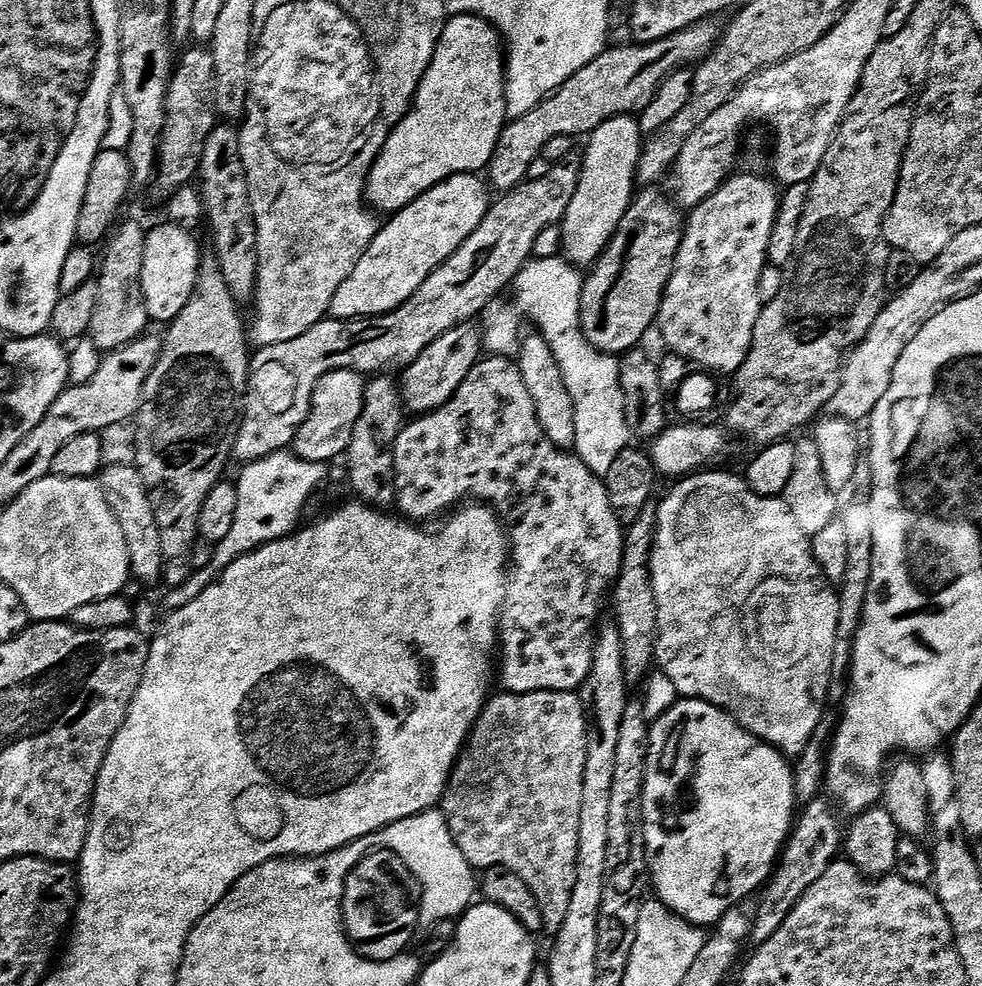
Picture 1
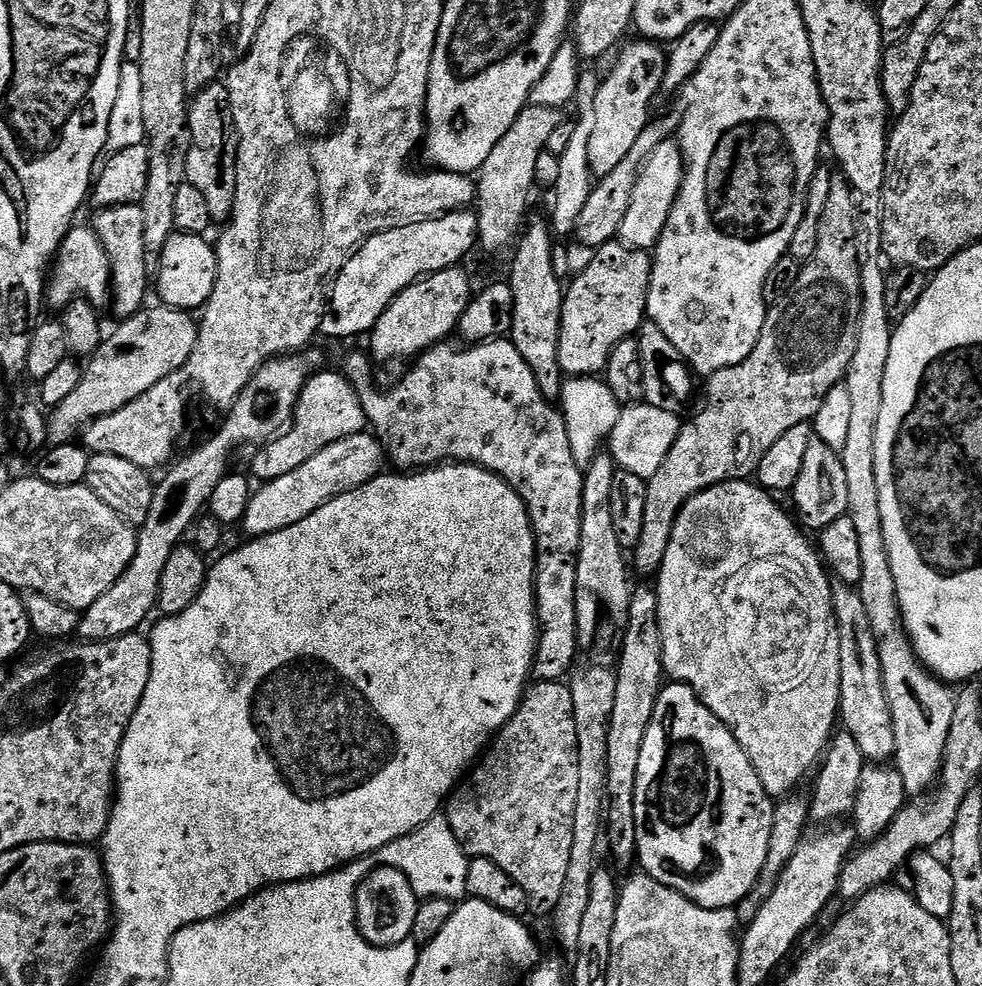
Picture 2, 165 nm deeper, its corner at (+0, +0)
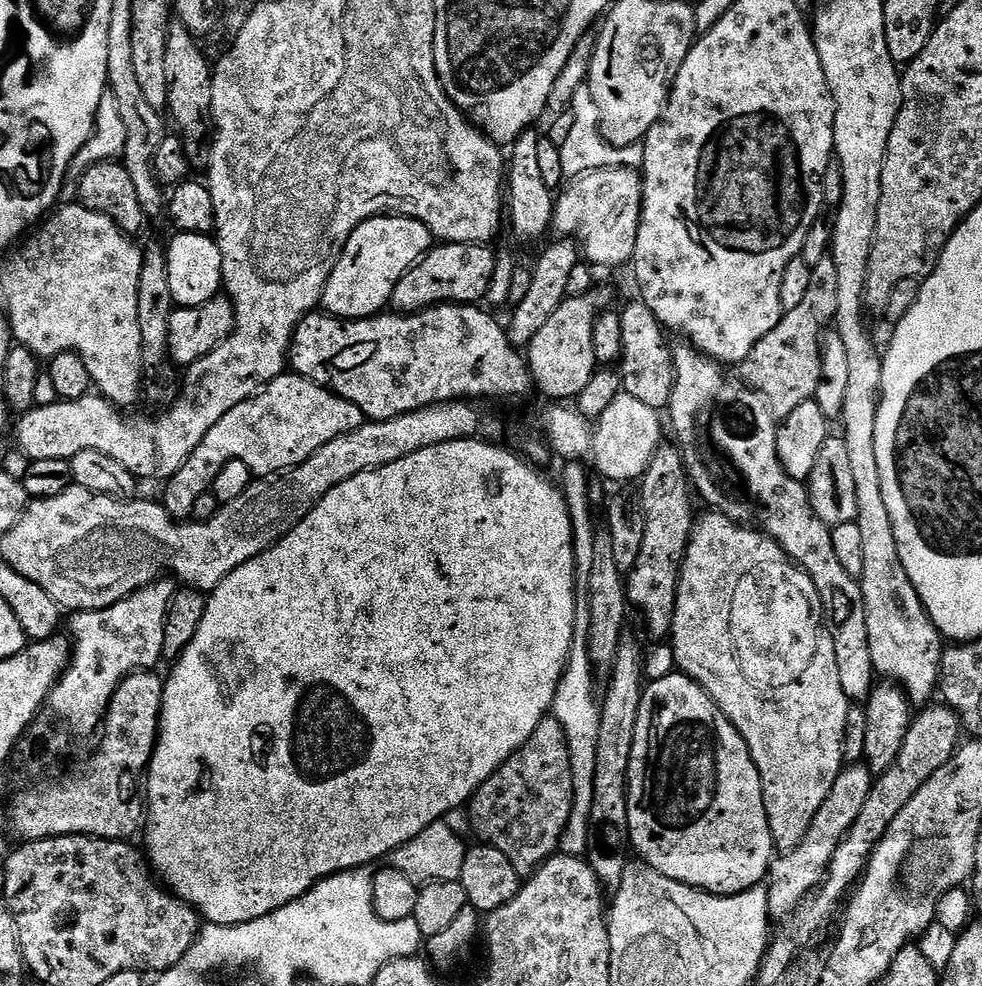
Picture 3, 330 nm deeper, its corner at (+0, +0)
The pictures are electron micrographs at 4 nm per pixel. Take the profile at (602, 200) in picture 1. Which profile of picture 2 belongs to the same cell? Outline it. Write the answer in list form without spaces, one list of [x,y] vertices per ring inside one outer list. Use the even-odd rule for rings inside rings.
[[[640,38],[637,41],[637,44],[625,46],[624,53],[616,60],[616,69],[605,78],[604,85],[596,92],[596,101],[590,104],[595,121],[589,142],[589,170],[596,178],[610,174],[610,170],[615,170],[618,162],[630,154],[634,142],[638,142],[638,134],[646,130],[652,99],[661,95],[664,87],[664,75],[668,69],[667,51],[650,40]]]

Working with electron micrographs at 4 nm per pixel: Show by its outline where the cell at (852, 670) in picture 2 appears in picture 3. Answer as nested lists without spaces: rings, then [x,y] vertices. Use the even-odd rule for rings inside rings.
[[[683,343],[672,348],[676,381],[667,411],[672,412],[672,428],[676,431],[677,440],[675,443],[679,447],[680,457],[684,460],[691,487],[698,493],[699,499],[701,496],[708,503],[709,509],[724,513],[737,524],[759,525],[764,535],[779,542],[780,551],[786,553],[788,559],[810,577],[820,595],[828,632],[834,642],[834,654],[838,658],[838,679],[842,681],[842,690],[848,695],[849,701],[867,701],[872,694],[878,673],[870,658],[870,634],[866,630],[866,606],[860,581],[857,577],[846,574],[846,570],[842,570],[842,562],[838,562],[838,554],[834,554],[832,528],[822,522],[818,514],[814,514],[807,483],[790,478],[790,474],[786,474],[776,441],[778,417],[773,412],[772,405],[768,403],[767,395],[748,387],[739,378],[731,380],[724,373],[727,372],[725,365],[719,360],[711,360],[709,356],[692,347],[691,343]]]

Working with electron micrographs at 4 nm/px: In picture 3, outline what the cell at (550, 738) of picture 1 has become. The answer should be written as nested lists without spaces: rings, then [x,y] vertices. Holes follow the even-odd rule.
[[[551,714],[544,717],[532,737],[472,795],[466,808],[471,831],[476,831],[483,843],[502,850],[502,854],[510,858],[514,870],[521,874],[535,872],[541,864],[560,852],[560,840],[564,836],[571,813],[572,776],[568,743],[562,726]]]

